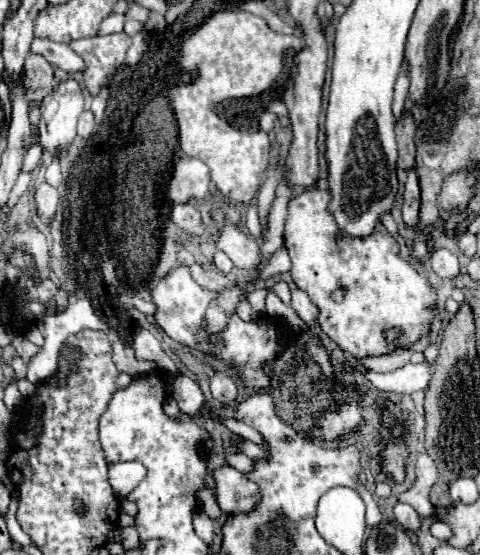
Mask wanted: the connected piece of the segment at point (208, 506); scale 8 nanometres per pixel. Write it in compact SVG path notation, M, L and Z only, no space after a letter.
M210 488L200 490L198 498L200 498L200 508L202 508L202 512L204 512L204 514L208 514L208 516L210 516L210 518L214 518L214 520L222 518L222 512L220 512L218 502L216 502L216 498L214 498L214 494L212 494L212 490L210 490Z

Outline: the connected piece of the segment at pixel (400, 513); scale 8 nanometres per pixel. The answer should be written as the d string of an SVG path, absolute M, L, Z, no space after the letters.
M398 502L396 506L394 506L394 516L396 516L396 520L406 528L406 530L418 530L420 528L420 520L418 520L418 514L416 514L416 510L410 506L410 504L402 504L402 502Z

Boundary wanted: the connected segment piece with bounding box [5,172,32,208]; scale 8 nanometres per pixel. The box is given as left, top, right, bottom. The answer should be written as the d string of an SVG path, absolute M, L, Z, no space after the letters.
M21 172L19 174L5 208L12 208L16 204L22 192L25 192L28 189L28 186L30 186L30 182L32 182L32 174L28 174L28 172Z

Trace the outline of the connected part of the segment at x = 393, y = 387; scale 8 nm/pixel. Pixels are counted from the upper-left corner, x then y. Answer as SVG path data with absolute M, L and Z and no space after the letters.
M406 364L388 374L375 374L366 370L363 375L370 384L369 390L386 390L396 394L412 394L416 390L424 390L432 376L428 364Z

